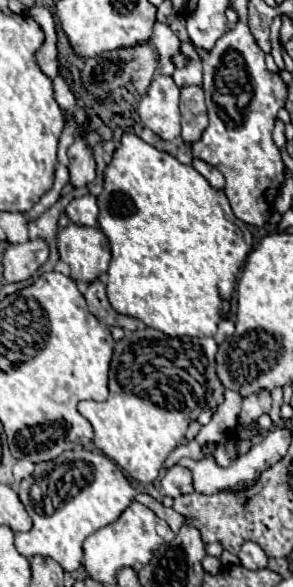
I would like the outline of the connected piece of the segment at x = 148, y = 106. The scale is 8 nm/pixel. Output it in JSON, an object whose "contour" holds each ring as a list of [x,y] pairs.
{"contour":[[[154,76],[148,92],[140,98],[138,114],[144,126],[156,132],[162,140],[176,140],[180,136],[178,86],[170,76]]]}

